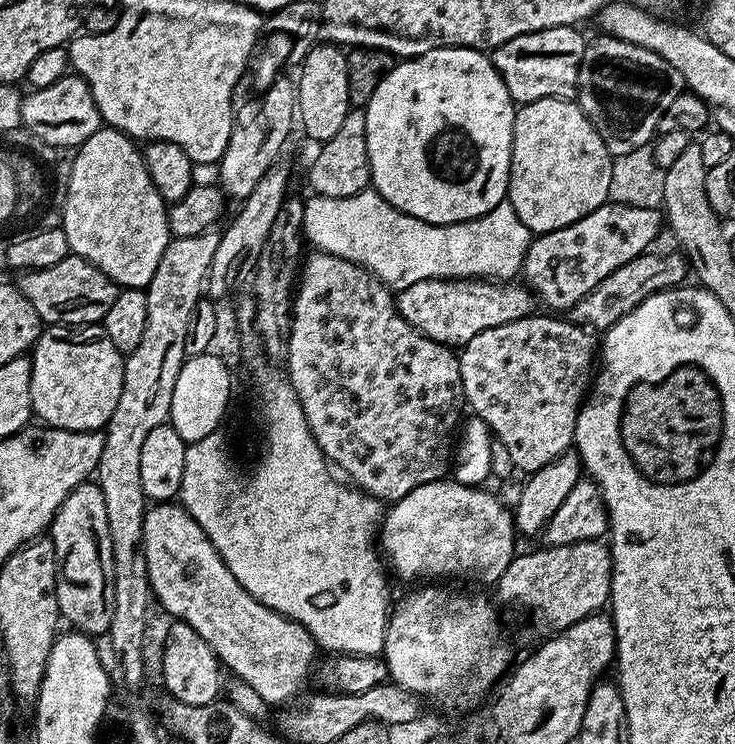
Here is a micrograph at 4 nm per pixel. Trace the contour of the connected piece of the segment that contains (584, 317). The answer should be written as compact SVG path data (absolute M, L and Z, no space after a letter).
M649 250L626 262L626 266L618 266L614 274L602 278L602 282L593 292L583 296L581 300L570 309L570 316L575 323L587 326L589 329L607 330L613 328L618 321L630 314L634 306L646 302L654 294L658 294L667 288L678 288L685 283L690 276L690 265L683 251L668 252L665 256L659 256L656 250Z

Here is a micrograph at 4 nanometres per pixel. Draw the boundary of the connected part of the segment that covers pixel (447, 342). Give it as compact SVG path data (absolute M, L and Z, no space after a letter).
M430 278L414 282L414 286L399 289L394 296L398 314L410 322L426 338L444 344L447 348L463 348L474 334L490 330L494 326L506 326L506 322L521 320L537 311L538 301L532 289L520 282L495 280L439 280Z

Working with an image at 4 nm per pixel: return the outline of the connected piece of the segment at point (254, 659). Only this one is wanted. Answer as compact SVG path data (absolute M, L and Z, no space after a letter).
M156 502L145 511L144 557L148 567L148 584L155 603L160 603L170 615L176 616L172 618L198 630L198 634L206 638L210 650L214 650L221 665L227 671L229 668L237 681L250 686L268 705L287 705L292 700L291 696L303 686L312 668L312 659L318 653L317 641L312 639L311 634L298 622L255 600L238 582L238 578L230 574L226 562L222 562L202 526L198 526L195 518L179 503Z

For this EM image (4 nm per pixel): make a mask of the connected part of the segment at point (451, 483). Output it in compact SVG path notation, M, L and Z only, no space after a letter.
M452 478L435 480L434 482L426 482L426 486L418 486L414 490L410 490L410 494L406 498L402 498L391 505L392 512L385 511L382 516L382 523L378 529L378 544L382 549L383 555L392 563L392 568L396 571L396 576L400 580L416 580L412 582L436 582L439 576L473 576L474 579L495 581L504 573L504 568L510 566L514 555L512 545L515 544L517 537L515 534L516 526L514 516L510 509L502 504L499 495L487 496L483 487L463 487L459 481Z

